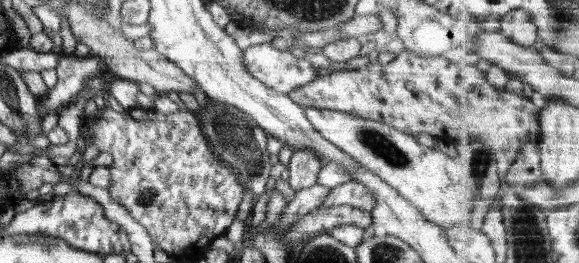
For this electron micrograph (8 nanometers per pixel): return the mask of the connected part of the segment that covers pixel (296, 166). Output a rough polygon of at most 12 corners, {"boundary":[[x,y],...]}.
{"boundary":[[294,149],[287,165],[296,192],[316,184],[324,163],[312,149]]}

